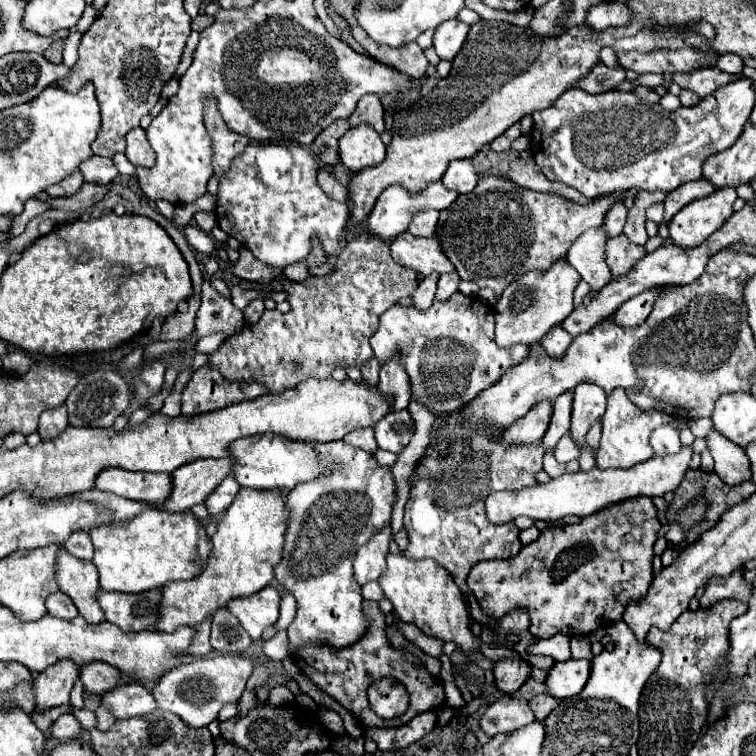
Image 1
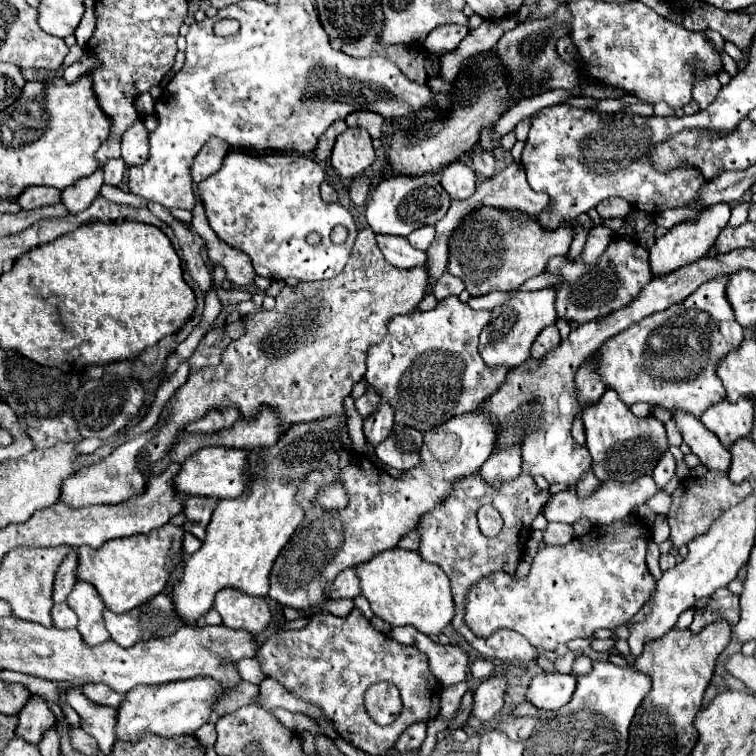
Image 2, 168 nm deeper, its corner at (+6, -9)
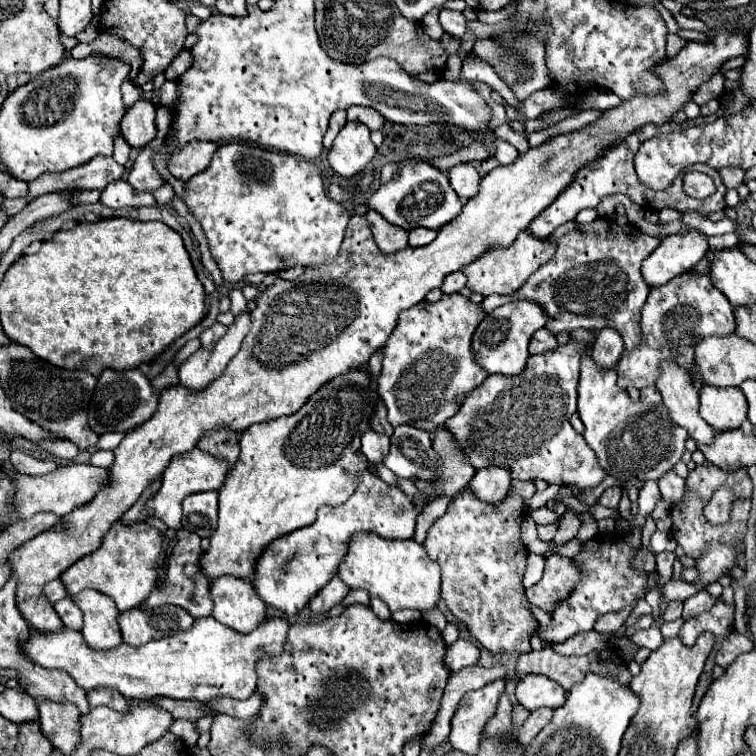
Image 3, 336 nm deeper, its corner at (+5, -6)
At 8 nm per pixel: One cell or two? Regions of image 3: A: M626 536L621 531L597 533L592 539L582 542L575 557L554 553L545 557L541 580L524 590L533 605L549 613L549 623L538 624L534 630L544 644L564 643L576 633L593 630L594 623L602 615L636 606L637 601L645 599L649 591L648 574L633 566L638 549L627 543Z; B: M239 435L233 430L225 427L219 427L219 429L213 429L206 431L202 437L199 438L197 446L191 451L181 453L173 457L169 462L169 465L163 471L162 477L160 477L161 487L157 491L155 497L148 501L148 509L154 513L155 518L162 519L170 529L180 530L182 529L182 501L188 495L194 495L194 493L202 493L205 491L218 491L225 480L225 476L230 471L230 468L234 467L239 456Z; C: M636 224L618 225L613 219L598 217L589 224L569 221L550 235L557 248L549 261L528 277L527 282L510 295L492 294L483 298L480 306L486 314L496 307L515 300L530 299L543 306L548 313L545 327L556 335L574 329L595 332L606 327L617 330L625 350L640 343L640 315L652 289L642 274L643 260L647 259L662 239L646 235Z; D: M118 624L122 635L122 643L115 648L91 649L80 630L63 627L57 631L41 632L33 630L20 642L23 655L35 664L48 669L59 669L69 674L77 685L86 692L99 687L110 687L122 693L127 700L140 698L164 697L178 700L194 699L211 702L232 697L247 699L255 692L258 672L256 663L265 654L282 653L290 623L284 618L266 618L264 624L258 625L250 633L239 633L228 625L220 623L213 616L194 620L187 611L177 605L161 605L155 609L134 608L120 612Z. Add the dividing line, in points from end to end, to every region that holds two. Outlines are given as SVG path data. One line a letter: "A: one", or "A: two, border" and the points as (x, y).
A: two, border (572, 558), (571, 563), (579, 572), (578, 581), (550, 609), (550, 612)
B: two, border (195, 446), (210, 452), (215, 457), (223, 458), (230, 467)
C: one
D: two, border (194, 620), (185, 630), (148, 640), (138, 646), (122, 642)

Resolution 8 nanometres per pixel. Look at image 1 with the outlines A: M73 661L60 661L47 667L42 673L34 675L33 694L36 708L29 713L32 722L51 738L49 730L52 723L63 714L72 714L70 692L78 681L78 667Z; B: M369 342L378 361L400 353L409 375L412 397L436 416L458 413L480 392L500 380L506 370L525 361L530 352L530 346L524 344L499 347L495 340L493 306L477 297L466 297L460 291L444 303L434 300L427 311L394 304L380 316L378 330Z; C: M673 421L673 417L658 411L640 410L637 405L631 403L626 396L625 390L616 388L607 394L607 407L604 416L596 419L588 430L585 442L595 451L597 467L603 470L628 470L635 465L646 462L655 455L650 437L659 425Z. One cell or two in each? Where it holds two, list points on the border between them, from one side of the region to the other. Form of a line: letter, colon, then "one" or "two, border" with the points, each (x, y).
A: two, border (69, 703), (52, 706), (36, 709)
B: one
C: two, border (601, 418), (601, 432), (596, 452)

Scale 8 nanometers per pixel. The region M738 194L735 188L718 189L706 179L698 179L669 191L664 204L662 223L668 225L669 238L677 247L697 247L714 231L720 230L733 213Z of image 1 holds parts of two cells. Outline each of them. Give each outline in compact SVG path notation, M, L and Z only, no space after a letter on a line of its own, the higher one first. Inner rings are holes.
M698 179L696 182L690 182L675 189L669 191L664 204L664 213L662 223L668 225L669 221L677 215L682 208L686 207L688 203L694 200L706 197L716 191L717 187L711 185L706 179Z
M717 188L714 193L688 203L686 207L682 208L681 211L669 221L669 238L677 247L687 248L701 245L714 231L720 230L720 227L724 226L724 222L727 221L728 217L733 213L733 206L737 197L738 194L735 188Z

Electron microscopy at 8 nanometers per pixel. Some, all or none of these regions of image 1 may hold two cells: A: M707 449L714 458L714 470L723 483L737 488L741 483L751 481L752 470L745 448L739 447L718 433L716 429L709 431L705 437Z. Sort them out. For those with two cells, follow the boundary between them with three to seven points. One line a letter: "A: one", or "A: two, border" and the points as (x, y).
A: one

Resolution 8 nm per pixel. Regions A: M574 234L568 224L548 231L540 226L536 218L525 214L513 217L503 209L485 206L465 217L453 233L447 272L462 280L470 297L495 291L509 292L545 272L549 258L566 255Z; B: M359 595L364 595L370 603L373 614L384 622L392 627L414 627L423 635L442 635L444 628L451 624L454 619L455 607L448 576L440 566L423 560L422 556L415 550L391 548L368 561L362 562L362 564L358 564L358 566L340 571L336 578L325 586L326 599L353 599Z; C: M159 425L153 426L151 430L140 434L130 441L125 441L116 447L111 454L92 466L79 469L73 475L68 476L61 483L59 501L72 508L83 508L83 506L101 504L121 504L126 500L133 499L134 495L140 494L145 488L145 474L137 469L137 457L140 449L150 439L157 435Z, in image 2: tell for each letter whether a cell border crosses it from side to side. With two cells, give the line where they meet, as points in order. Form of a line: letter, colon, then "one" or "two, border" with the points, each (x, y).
A: one
B: two, border (355, 567), (355, 575), (359, 581), (361, 594)
C: one

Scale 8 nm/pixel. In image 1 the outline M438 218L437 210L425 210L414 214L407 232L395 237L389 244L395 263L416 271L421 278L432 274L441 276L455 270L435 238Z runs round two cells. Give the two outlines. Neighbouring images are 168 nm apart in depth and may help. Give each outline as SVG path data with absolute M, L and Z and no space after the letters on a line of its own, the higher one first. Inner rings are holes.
M425 210L414 214L412 222L408 224L407 233L415 237L433 237L439 218L437 210Z
M404 232L391 240L389 247L395 263L416 271L421 278L432 274L441 276L455 270L435 236L415 237Z

